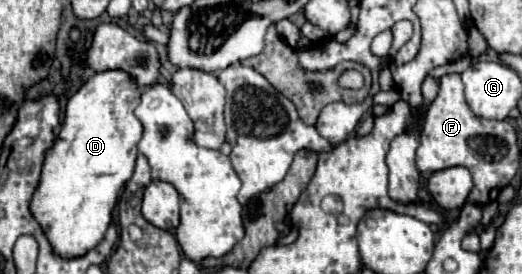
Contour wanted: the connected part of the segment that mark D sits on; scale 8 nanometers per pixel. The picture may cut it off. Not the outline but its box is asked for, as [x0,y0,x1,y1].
[30,71,142,257]

